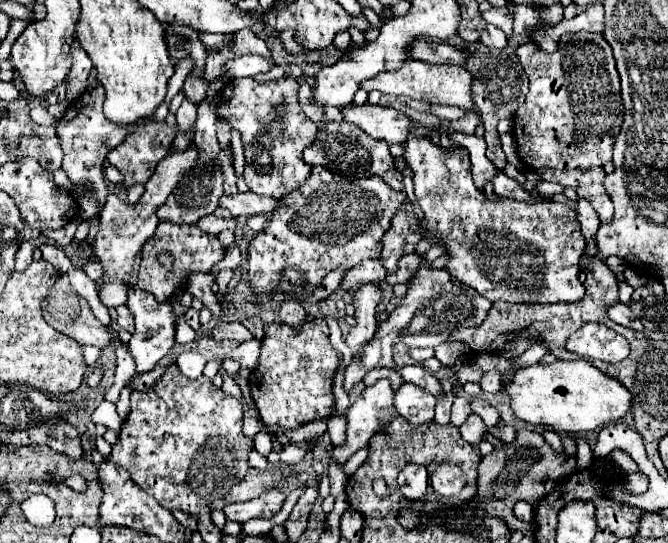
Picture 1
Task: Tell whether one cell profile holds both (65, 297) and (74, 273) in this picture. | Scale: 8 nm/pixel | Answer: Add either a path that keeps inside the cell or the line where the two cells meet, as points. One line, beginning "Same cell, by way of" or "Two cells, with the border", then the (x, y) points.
Two cells, with the border (66, 274), (72, 290), (81, 297), (84, 297), (95, 317), (103, 325), (111, 329)

